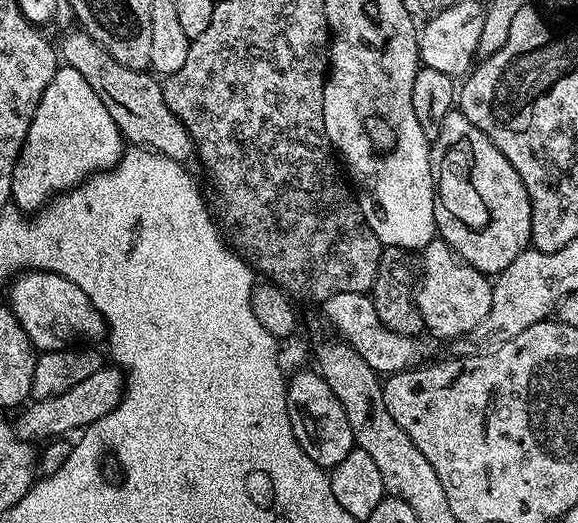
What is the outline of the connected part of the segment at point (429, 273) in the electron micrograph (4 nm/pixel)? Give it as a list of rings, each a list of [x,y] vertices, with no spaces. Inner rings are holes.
[[[438,238],[431,240],[422,248],[421,256],[423,256],[423,264],[421,260],[421,275],[417,280],[415,305],[419,307],[424,329],[448,342],[468,336],[474,328],[481,326],[481,322],[485,322],[485,316],[493,306],[493,284],[488,273],[479,272],[473,266],[466,264],[448,244]]]

